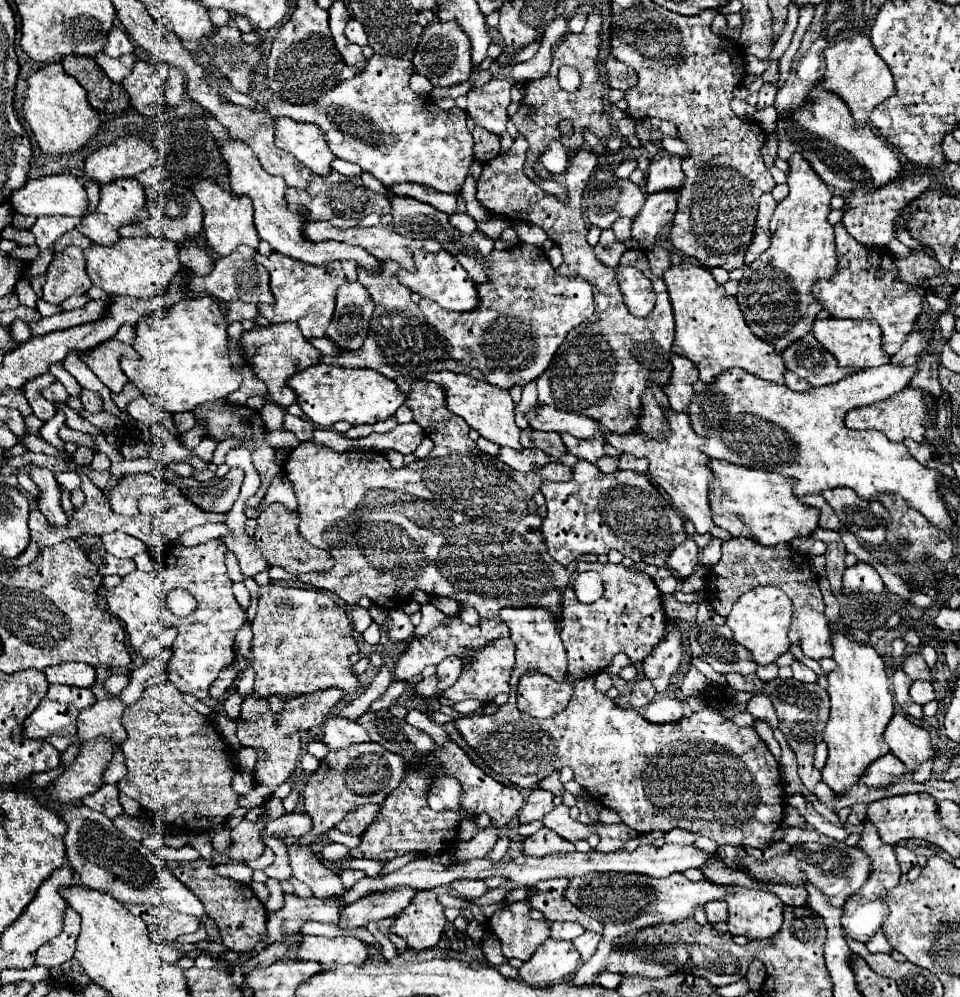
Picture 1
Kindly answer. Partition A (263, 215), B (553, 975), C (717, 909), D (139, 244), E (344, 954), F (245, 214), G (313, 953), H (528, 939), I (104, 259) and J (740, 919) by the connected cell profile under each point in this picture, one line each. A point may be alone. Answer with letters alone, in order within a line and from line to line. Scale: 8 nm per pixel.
A
B
C
D I
E G
F
H
J

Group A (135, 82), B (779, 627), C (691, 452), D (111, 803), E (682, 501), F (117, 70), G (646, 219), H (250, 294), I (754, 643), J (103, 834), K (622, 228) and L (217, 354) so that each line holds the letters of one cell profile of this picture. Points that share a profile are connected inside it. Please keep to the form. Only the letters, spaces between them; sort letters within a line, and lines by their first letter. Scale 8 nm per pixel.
A
B I
C E
D
F
G
H
J
K
L

